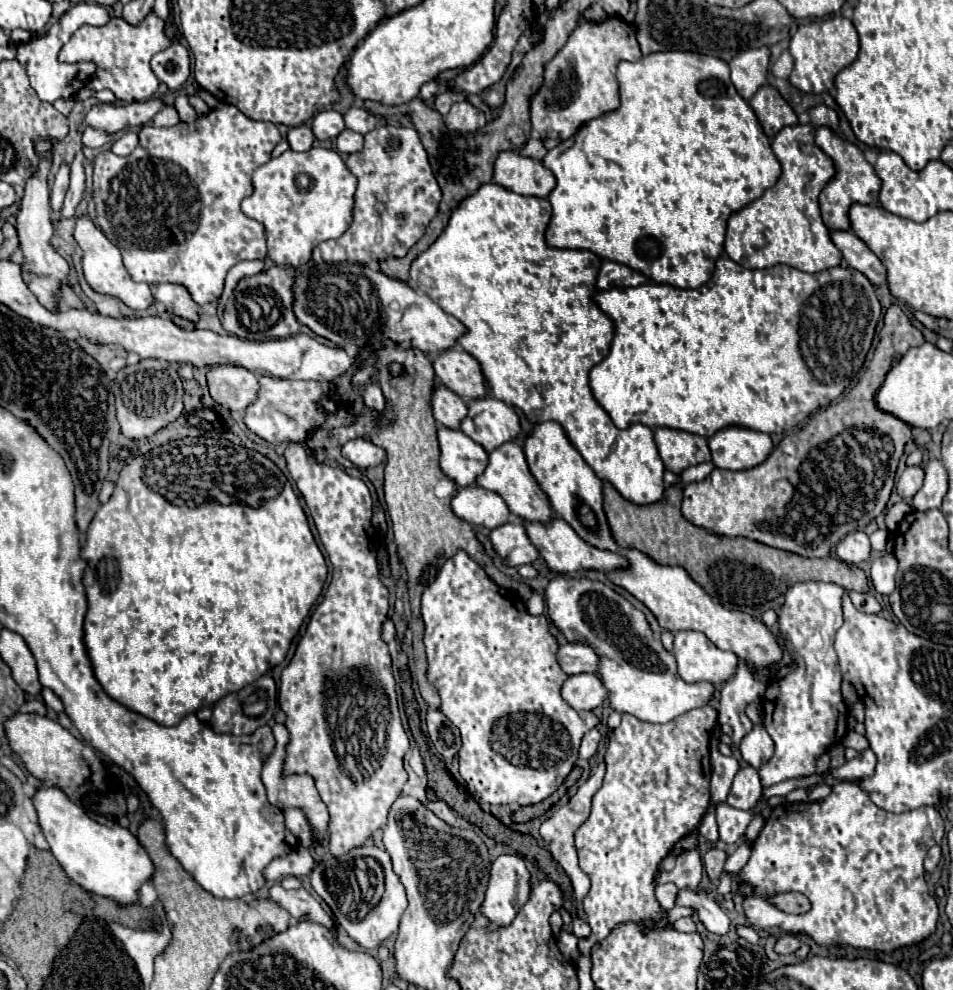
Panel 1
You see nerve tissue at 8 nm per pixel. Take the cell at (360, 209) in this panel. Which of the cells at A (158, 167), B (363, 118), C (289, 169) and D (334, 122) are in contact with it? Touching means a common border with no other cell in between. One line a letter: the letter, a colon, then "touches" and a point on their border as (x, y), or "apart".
A: apart
B: touches (370, 130)
C: touches (351, 213)
D: apart

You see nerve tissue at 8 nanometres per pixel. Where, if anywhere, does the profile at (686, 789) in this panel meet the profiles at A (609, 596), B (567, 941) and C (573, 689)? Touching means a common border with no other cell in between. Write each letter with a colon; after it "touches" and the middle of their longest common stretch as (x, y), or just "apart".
A: touches (664, 722)
B: touches (577, 947)
C: apart

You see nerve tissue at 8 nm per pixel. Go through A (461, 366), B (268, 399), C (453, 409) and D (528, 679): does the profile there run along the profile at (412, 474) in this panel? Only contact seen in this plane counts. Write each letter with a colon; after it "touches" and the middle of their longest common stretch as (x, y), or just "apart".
A: touches (433, 369)
B: touches (312, 432)
C: touches (431, 406)
D: touches (423, 621)

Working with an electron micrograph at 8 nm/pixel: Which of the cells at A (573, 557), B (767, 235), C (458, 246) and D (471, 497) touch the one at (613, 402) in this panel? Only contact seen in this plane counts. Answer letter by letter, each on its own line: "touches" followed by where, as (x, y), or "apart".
A: apart
B: touches (778, 264)
C: touches (599, 363)
D: apart

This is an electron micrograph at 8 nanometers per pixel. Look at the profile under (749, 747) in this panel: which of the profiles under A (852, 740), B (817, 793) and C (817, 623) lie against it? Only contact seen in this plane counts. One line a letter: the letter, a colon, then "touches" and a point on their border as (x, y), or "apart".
A: apart
B: apart
C: touches (773, 746)

